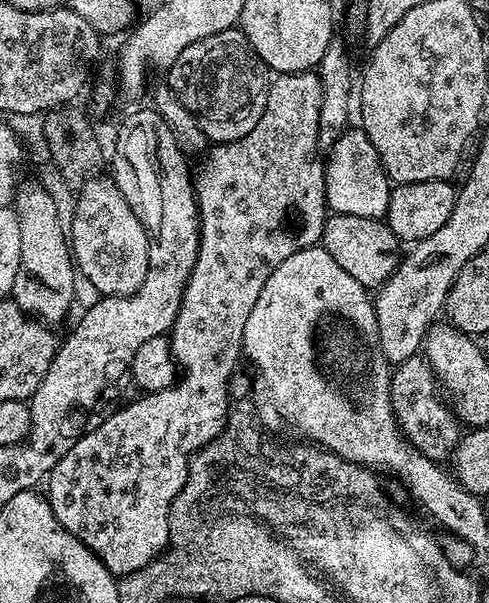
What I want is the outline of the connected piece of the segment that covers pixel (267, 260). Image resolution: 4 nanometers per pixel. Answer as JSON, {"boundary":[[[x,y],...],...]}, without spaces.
{"boundary":[[[307,70],[306,72],[298,72],[297,74],[276,74],[271,79],[268,88],[268,99],[266,100],[266,108],[262,112],[262,120],[258,120],[258,124],[254,124],[254,128],[250,128],[250,132],[246,132],[246,136],[242,136],[242,140],[234,140],[233,142],[221,142],[219,144],[209,145],[206,153],[199,159],[200,163],[195,163],[194,166],[194,189],[196,192],[196,211],[200,213],[200,247],[198,248],[198,260],[194,260],[194,268],[190,272],[190,280],[186,284],[184,289],[184,295],[182,296],[182,304],[178,308],[178,316],[174,320],[172,329],[170,331],[170,349],[172,351],[172,359],[176,361],[178,367],[178,374],[175,383],[170,388],[165,390],[153,390],[145,393],[143,396],[136,396],[129,406],[124,406],[121,410],[113,409],[108,415],[108,419],[102,424],[98,424],[98,428],[94,428],[94,432],[89,434],[83,434],[81,438],[76,439],[74,448],[70,448],[70,452],[66,452],[66,456],[62,456],[62,460],[58,460],[58,464],[54,464],[54,468],[49,472],[46,479],[46,497],[50,508],[54,512],[54,516],[58,520],[58,524],[62,524],[62,528],[66,532],[70,532],[70,536],[77,538],[82,544],[86,544],[86,548],[90,552],[94,552],[98,556],[98,560],[102,560],[102,564],[106,564],[106,568],[111,574],[117,576],[123,576],[126,574],[133,574],[138,572],[142,568],[146,568],[149,564],[156,560],[160,554],[163,554],[168,549],[170,543],[168,540],[168,533],[170,532],[170,512],[172,511],[172,501],[176,499],[182,492],[182,488],[186,484],[188,479],[188,461],[192,459],[194,454],[197,454],[206,444],[210,444],[217,436],[224,431],[224,427],[228,425],[230,421],[230,415],[228,415],[228,381],[232,378],[232,373],[236,370],[236,365],[242,362],[242,351],[244,348],[244,333],[246,332],[246,320],[250,320],[250,312],[254,312],[254,304],[258,304],[258,296],[262,292],[262,288],[266,284],[266,280],[270,280],[270,272],[274,272],[274,268],[278,268],[278,264],[282,264],[282,260],[287,260],[289,256],[294,256],[294,252],[304,250],[307,246],[314,246],[320,242],[320,237],[324,231],[324,219],[326,217],[326,203],[324,200],[324,162],[316,155],[316,150],[321,149],[320,137],[318,136],[318,112],[322,108],[322,84],[320,83],[319,73]]]}

